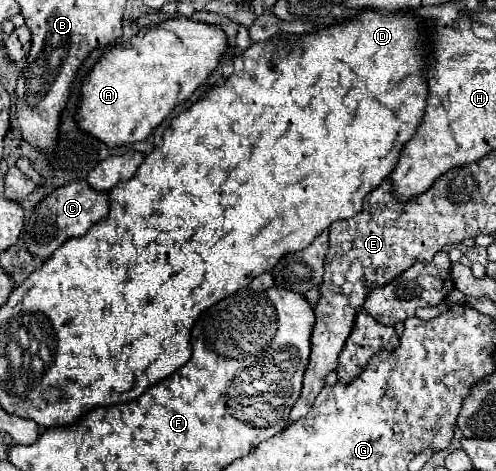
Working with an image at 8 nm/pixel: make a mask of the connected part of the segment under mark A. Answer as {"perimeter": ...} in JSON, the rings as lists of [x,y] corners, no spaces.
{"perimeter":[[[167,19],[159,25],[143,27],[129,41],[117,43],[107,49],[87,77],[81,83],[81,101],[77,107],[75,121],[79,129],[97,137],[107,147],[121,147],[129,143],[137,143],[149,137],[149,133],[161,125],[161,121],[183,101],[187,101],[193,91],[209,77],[209,73],[217,67],[221,55],[225,53],[227,39],[221,27],[197,23],[191,19]]]}

